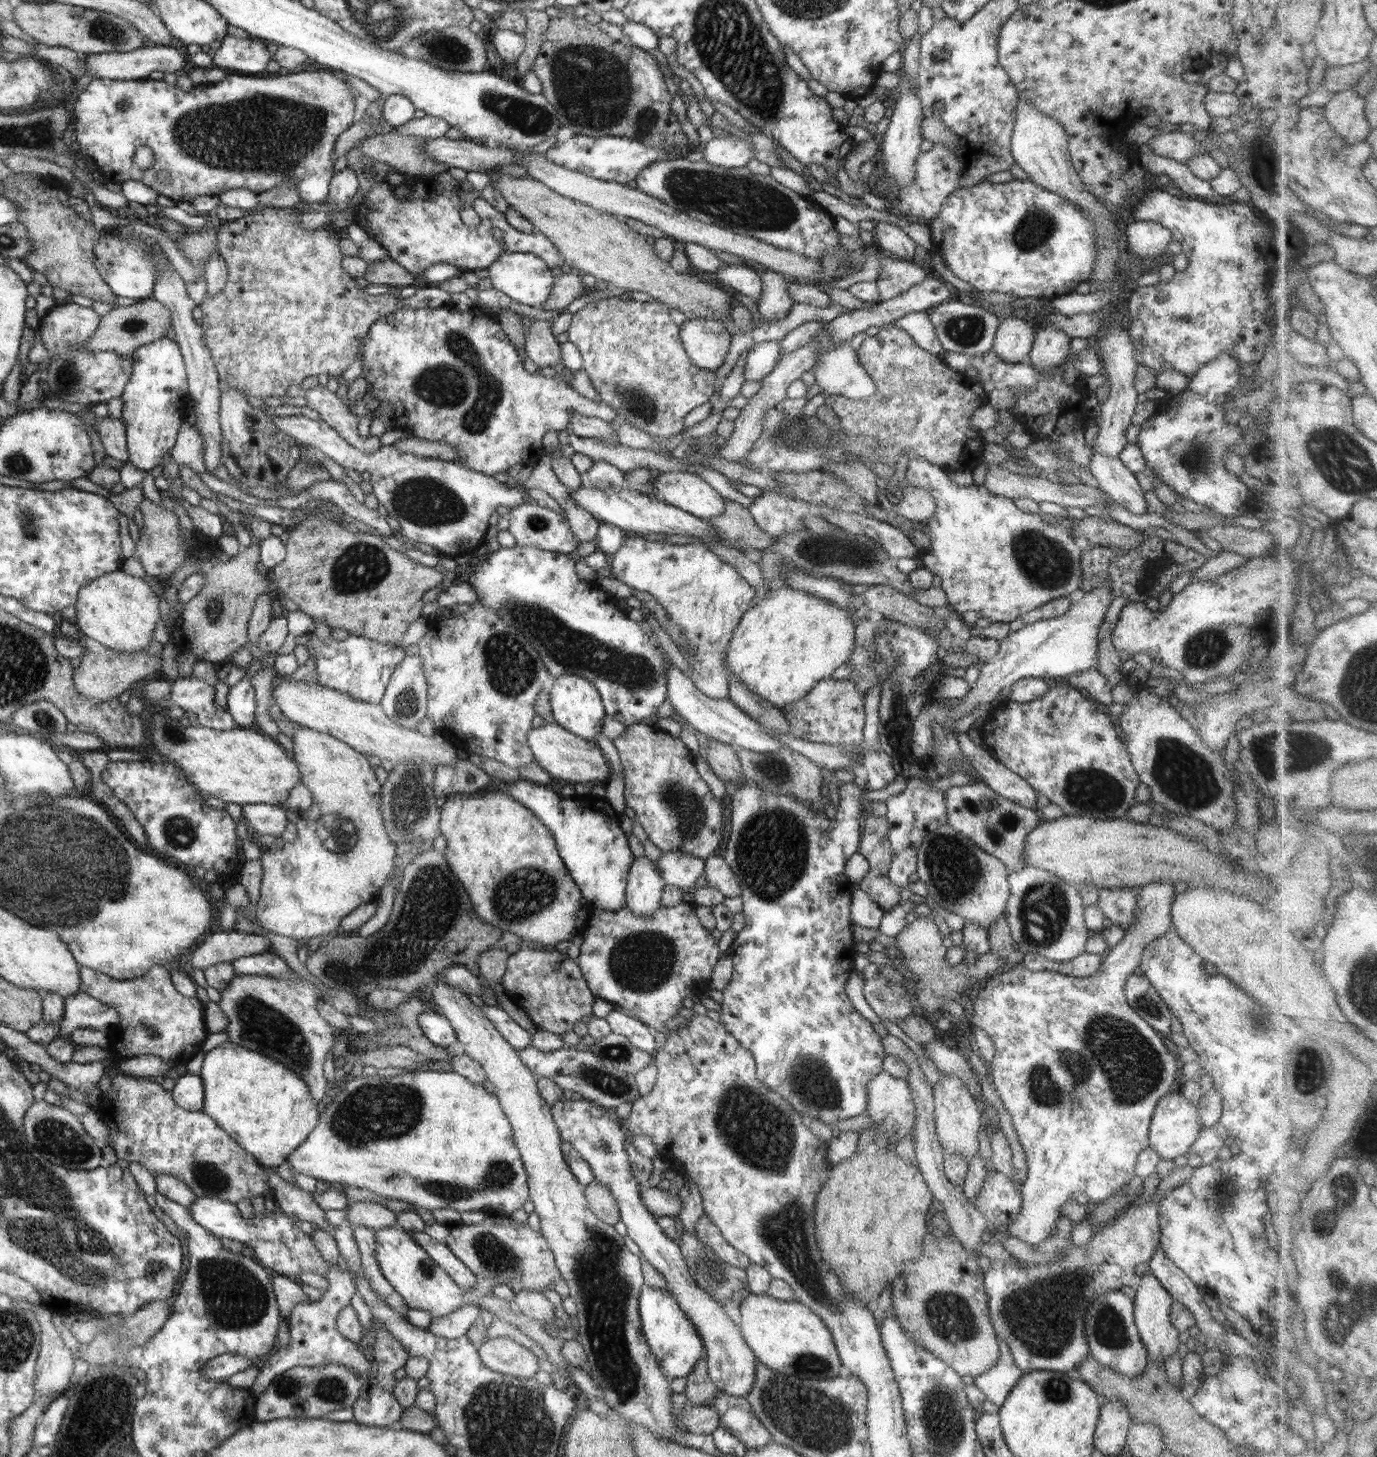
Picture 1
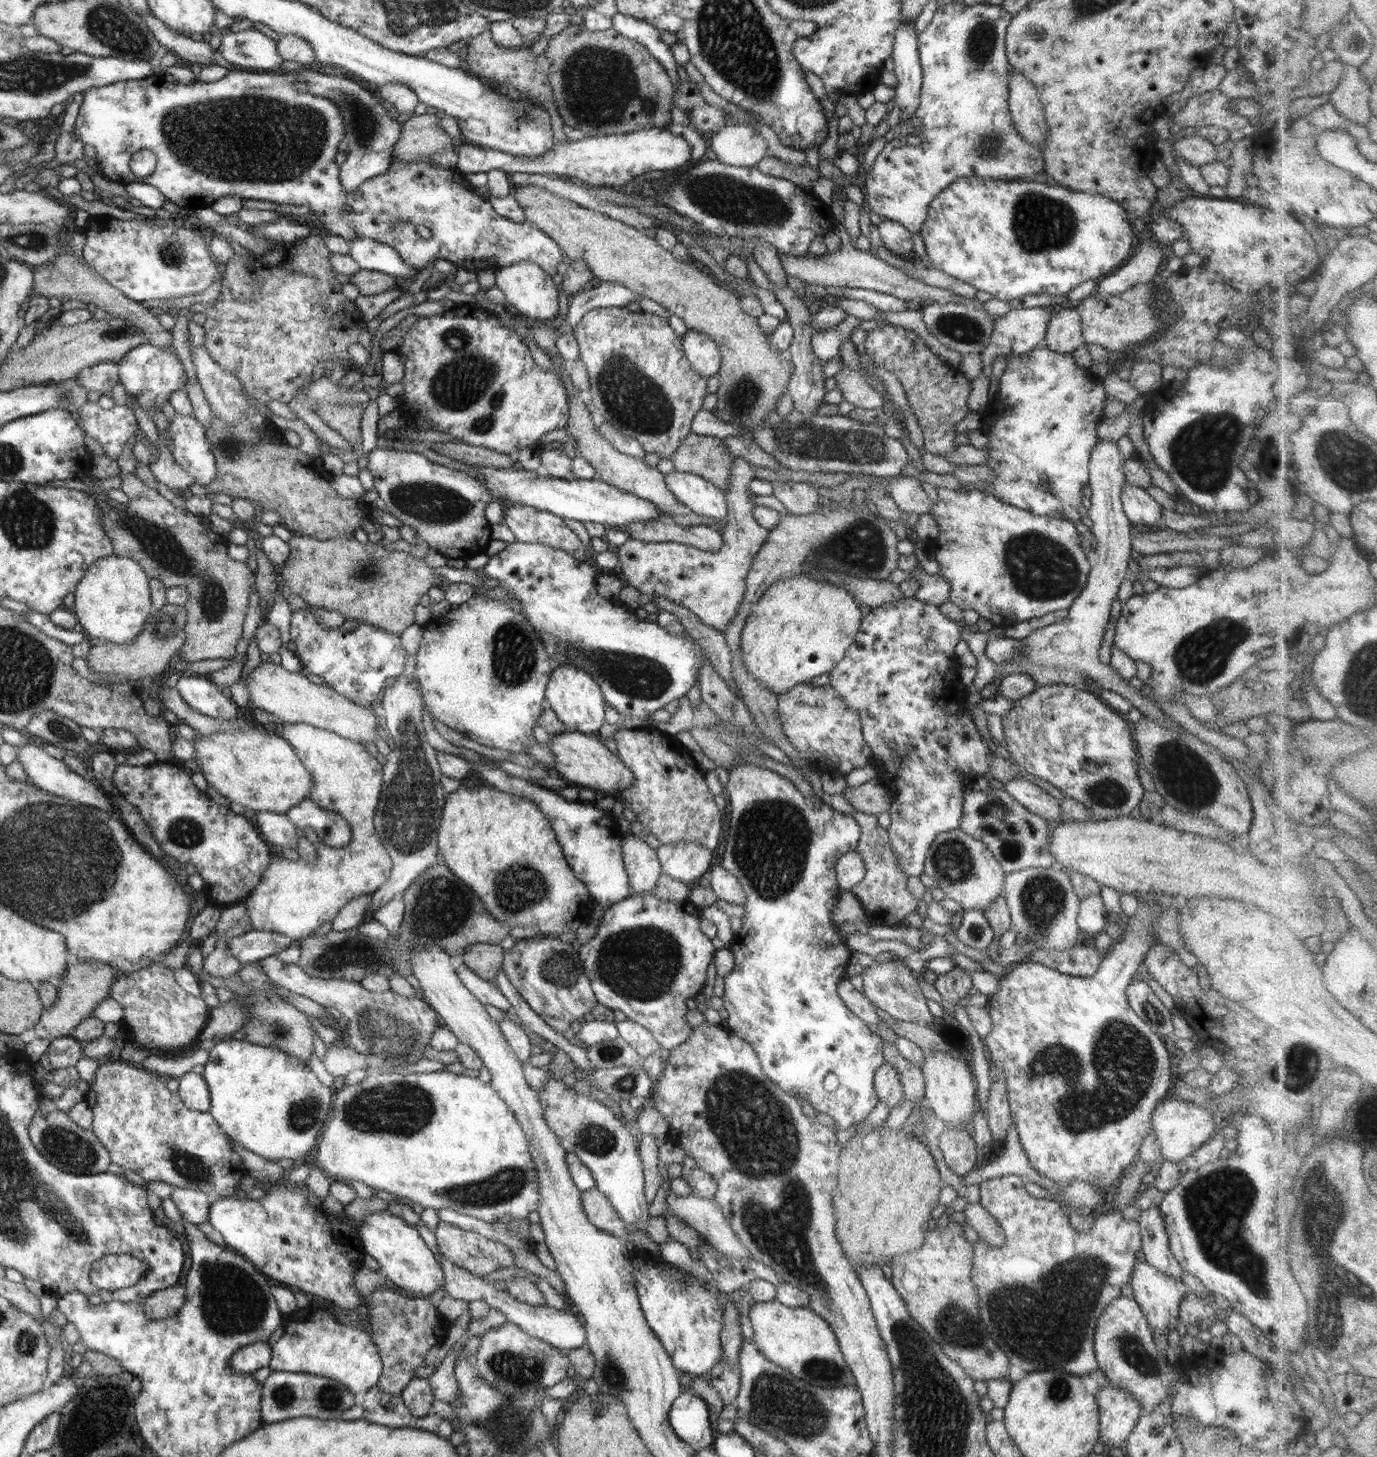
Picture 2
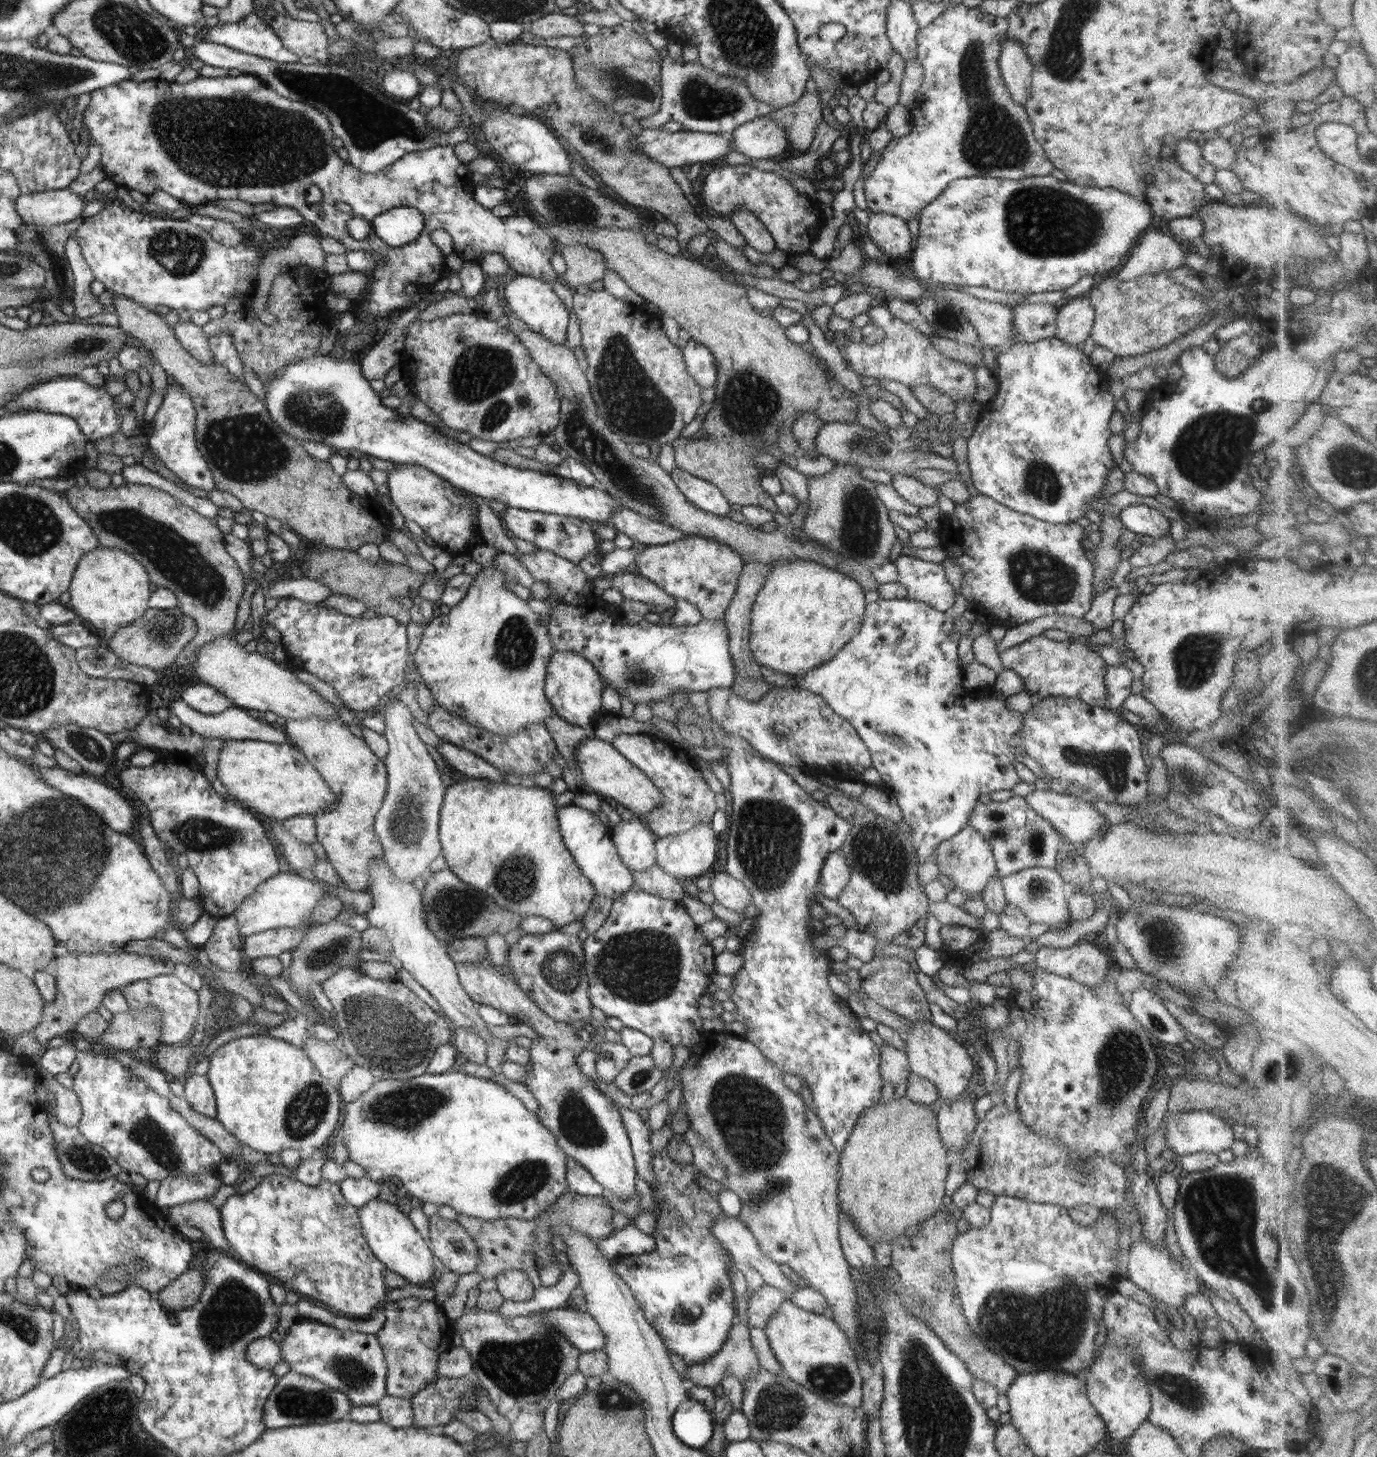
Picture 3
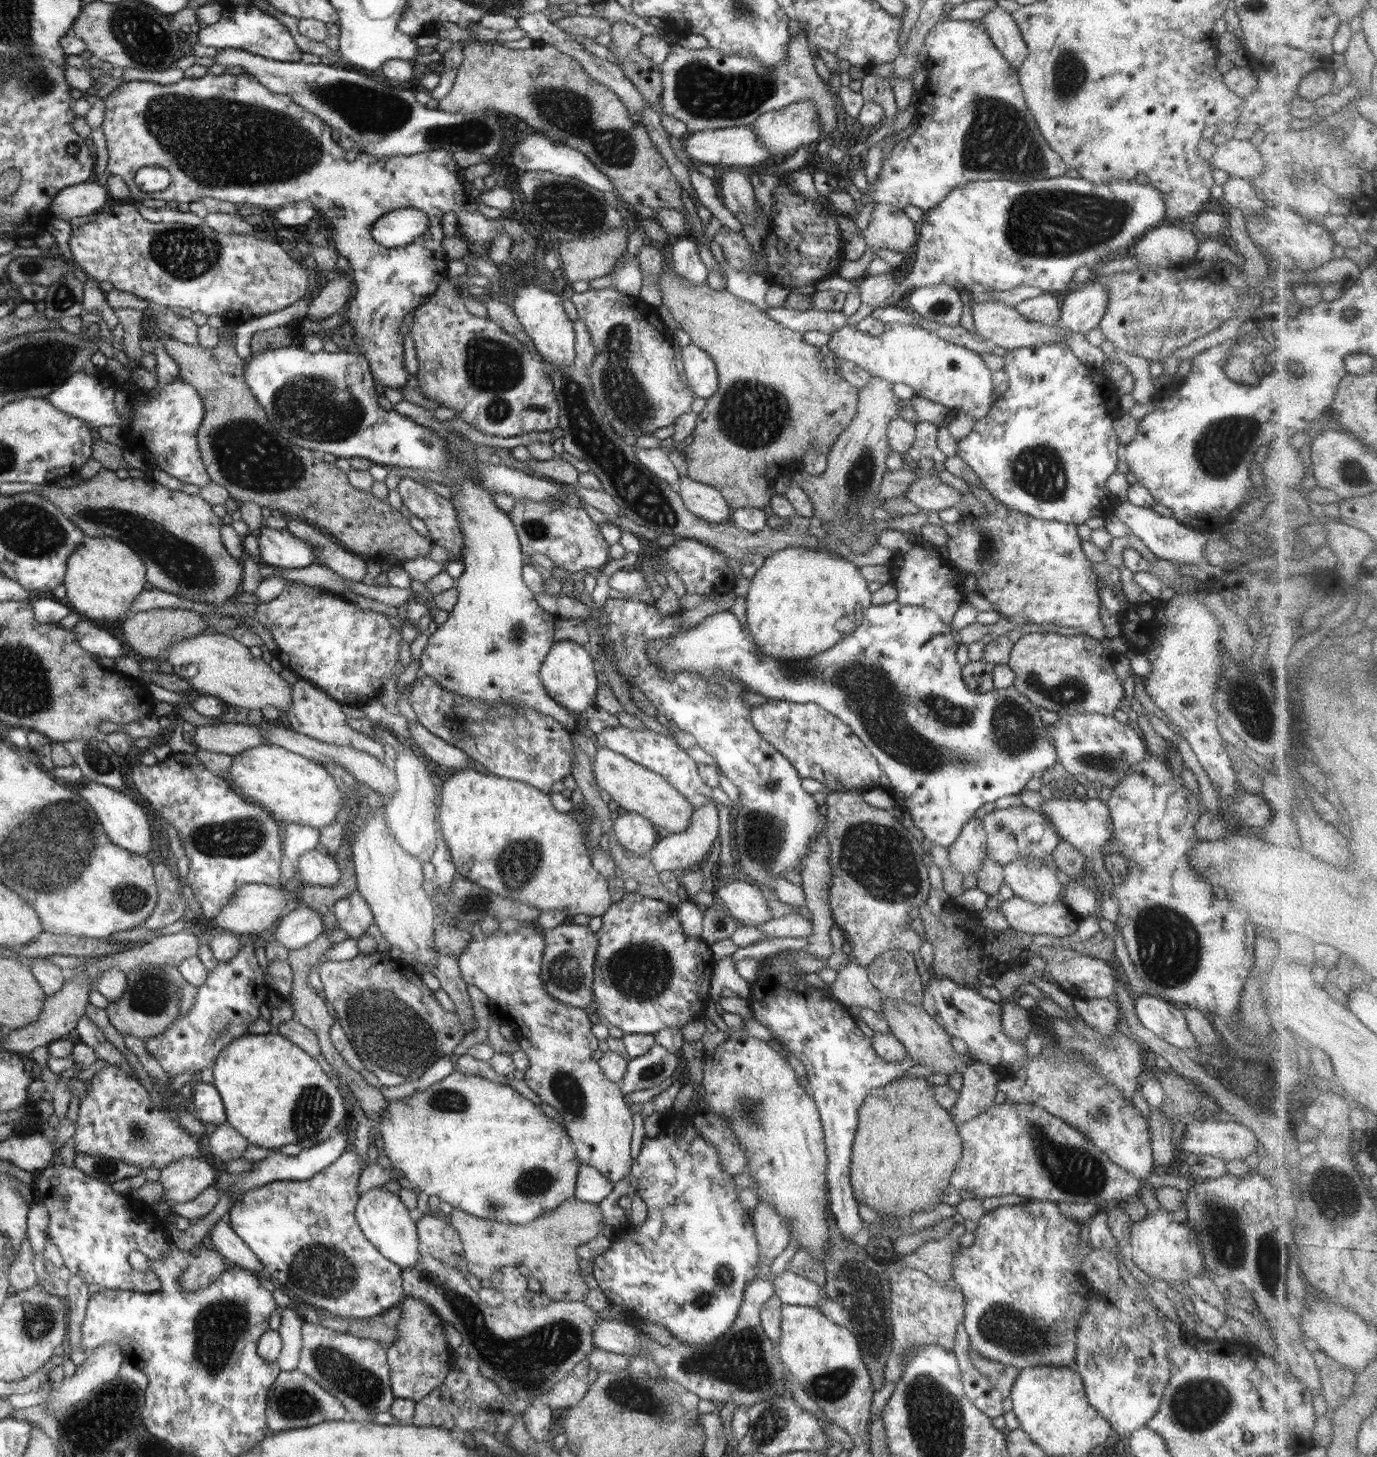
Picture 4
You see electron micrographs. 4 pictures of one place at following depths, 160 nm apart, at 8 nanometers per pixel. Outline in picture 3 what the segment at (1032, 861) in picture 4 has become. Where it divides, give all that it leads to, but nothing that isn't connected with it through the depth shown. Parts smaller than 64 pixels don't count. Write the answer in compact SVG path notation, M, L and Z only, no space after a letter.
M1030 867L1016 874L1004 877L1003 889L1007 904L1018 907L1026 919L1036 924L1044 924L1052 930L1064 929L1072 919L1068 910L1068 884L1055 868Z

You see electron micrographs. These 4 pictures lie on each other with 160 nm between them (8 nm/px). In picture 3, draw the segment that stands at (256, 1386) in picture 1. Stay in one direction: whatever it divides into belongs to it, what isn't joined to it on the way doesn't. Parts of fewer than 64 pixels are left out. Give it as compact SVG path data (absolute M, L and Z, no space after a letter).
M299 1318L296 1324L288 1328L288 1334L281 1340L280 1348L282 1358L288 1363L290 1371L318 1379L329 1387L334 1387L334 1390L340 1390L342 1394L349 1396L353 1407L376 1406L382 1397L388 1396L388 1360L385 1358L384 1346L374 1334L339 1329L327 1323Z

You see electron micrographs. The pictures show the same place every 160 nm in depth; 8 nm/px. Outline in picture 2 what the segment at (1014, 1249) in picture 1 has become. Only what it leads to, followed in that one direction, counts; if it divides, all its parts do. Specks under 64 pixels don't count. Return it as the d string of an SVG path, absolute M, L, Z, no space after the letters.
M979 1203L967 1204L964 1216L968 1226L972 1226L979 1234L979 1238L990 1246L1002 1246L1005 1234L999 1222Z

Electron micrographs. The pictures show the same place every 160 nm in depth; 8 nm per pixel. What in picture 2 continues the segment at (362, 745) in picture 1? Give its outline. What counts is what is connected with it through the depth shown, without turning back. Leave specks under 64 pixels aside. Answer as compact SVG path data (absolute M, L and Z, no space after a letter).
M272 661L261 662L261 665L253 668L249 674L243 674L242 671L239 681L248 688L253 706L272 714L282 724L306 723L322 730L334 731L342 738L363 745L367 742L376 743L376 735L381 732L378 718L371 706L360 706L331 686L315 684L301 673L290 672Z

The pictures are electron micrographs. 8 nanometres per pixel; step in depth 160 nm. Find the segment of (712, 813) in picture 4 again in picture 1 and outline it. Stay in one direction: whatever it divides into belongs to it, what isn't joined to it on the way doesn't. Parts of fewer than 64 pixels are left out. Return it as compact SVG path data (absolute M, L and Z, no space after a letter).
M664 852L658 859L657 869L660 871L665 884L676 886L684 891L693 890L696 880L704 872L703 858L683 852Z

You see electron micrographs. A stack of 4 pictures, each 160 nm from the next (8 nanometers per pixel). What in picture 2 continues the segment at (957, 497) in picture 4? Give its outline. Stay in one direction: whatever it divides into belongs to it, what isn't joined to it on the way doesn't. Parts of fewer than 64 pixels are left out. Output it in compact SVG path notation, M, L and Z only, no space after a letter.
M900 476L888 485L888 492L900 511L918 516L932 513L933 502L912 476Z

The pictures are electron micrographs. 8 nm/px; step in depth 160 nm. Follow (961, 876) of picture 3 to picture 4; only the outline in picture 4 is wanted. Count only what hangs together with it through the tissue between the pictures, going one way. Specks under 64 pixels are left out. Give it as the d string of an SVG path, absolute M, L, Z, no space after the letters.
M979 814L964 825L947 851L949 861L960 873L964 876L977 874L987 858L987 834Z

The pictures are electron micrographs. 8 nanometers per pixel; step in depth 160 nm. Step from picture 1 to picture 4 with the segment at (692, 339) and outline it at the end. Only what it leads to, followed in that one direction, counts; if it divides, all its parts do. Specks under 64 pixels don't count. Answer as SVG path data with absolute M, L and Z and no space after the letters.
M694 343L681 348L687 384L695 398L710 398L719 389L719 376L710 355Z

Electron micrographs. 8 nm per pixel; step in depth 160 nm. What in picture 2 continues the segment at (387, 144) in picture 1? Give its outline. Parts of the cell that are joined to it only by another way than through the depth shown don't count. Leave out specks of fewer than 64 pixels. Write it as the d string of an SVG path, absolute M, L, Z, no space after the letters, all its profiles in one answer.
M429 111L413 115L403 123L400 140L393 150L393 161L422 162L431 160L437 166L457 168L458 155L453 146L453 136L446 134L438 124L439 114Z

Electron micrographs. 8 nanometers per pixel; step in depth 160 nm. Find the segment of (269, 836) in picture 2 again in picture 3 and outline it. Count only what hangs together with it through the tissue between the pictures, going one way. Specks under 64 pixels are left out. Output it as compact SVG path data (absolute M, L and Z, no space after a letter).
M270 820L270 834L274 834L275 840L282 845L282 856L286 859L288 869L298 874L309 874L318 859L312 847L293 837L281 821Z

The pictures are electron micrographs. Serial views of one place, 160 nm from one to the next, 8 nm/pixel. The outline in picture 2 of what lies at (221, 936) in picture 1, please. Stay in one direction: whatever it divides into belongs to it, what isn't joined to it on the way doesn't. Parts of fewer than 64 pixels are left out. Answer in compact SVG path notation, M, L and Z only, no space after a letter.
M253 929L242 936L230 938L228 949L241 964L260 962L277 956L291 944L292 940L284 934Z

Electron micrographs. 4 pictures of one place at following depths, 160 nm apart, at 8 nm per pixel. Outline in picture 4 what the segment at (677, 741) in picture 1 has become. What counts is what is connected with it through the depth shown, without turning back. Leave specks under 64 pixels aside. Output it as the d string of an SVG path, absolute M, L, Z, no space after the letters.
M623 725L609 726L594 734L597 745L622 754L632 762L637 762L640 766L653 770L656 774L661 774L686 800L693 806L693 809L700 808L713 801L713 788L706 785L700 775L698 775L698 764L676 744L674 738L667 737L661 733L656 733L652 729L628 729Z

